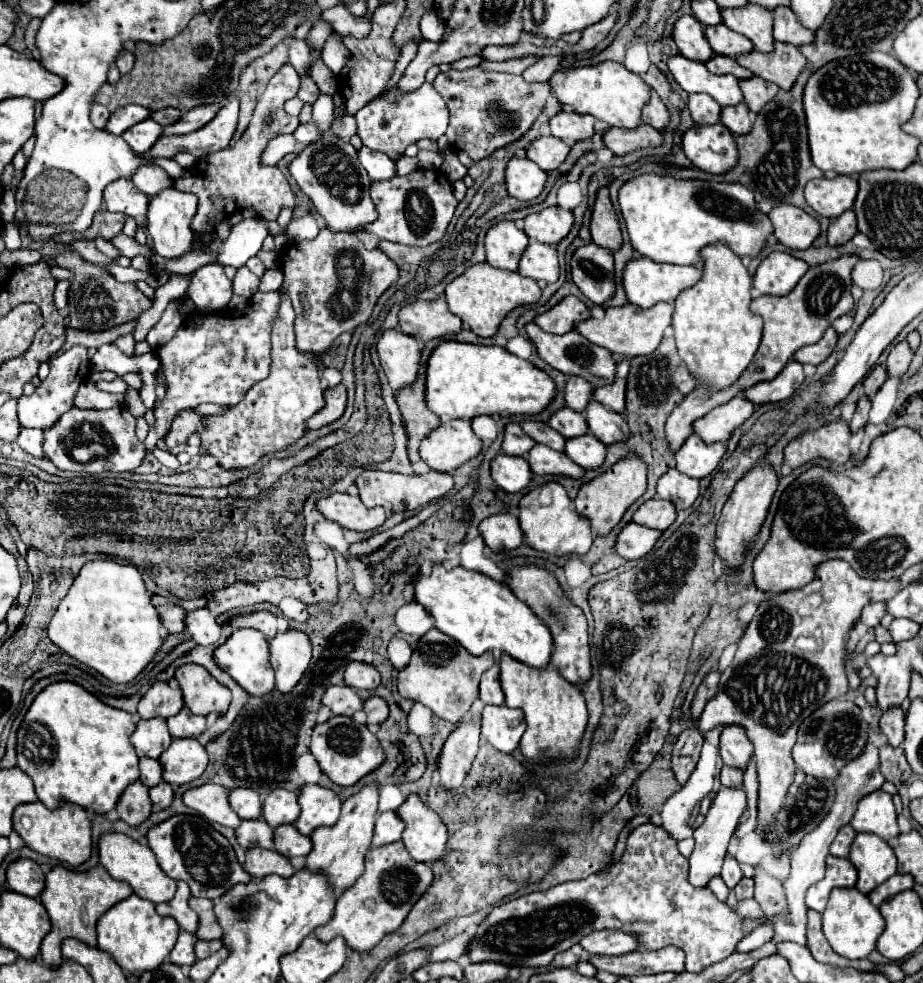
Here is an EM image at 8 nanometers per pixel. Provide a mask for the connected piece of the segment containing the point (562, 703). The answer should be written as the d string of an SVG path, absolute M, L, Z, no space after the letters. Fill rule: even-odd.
M502 654L498 666L506 704L510 708L524 710L526 732L520 740L522 754L536 762L548 762L550 758L556 758L560 754L572 756L580 746L580 738L588 720L582 690L578 690L578 686L570 684L566 678L560 676L556 668L550 666L540 670L530 668L528 664L522 664L520 660L514 660L506 654Z

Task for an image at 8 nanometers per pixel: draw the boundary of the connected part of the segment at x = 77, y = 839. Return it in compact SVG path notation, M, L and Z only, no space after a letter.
M40 800L30 804L20 804L14 810L12 816L14 830L22 836L26 846L36 850L38 854L56 858L60 862L66 862L70 866L80 866L90 858L92 850L92 832L90 832L90 820L84 812L84 808L78 808L76 804L60 804L58 808L50 810Z

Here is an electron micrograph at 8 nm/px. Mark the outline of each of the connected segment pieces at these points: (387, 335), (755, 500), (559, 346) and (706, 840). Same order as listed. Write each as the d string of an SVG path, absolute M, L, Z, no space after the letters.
M398 328L384 330L380 334L376 352L392 390L398 390L414 382L422 346L424 342L420 338L416 340L414 336L404 334Z
M760 458L734 486L734 490L718 518L718 530L716 530L716 542L714 542L714 548L726 566L738 566L742 562L746 546L754 540L756 532L760 530L760 526L768 514L768 506L776 492L776 486L778 486L778 474L766 458Z
M534 322L526 324L526 332L530 336L530 340L534 342L536 346L536 352L538 356L550 364L552 368L560 370L562 374L566 376L582 376L586 378L592 386L602 386L602 384L610 384L614 380L614 358L612 354L606 350L606 348L600 348L596 344L592 344L590 340L582 338L576 330L570 330L566 334L548 334L548 332L542 332L542 328L538 328Z
M720 786L720 790L716 792L716 796L710 804L710 810L708 810L702 826L698 826L694 830L696 846L694 846L694 852L690 856L690 884L706 886L710 876L720 874L728 842L730 842L730 838L738 826L740 816L744 814L746 806L748 806L748 798L744 792L744 786Z

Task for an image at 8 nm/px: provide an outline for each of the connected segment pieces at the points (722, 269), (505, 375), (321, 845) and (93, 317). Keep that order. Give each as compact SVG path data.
M716 242L702 248L702 262L698 268L702 270L702 278L692 288L682 290L678 298L672 302L674 304L672 324L674 324L676 346L678 346L682 364L698 376L700 386L710 384L712 388L726 388L742 374L742 370L754 358L762 336L762 318L750 310L752 276L744 266L744 262L740 260L740 256L734 254L726 244Z
M442 340L426 364L426 406L436 416L472 420L480 414L538 414L556 394L552 378L500 346Z
M366 784L358 794L342 804L342 814L334 826L318 826L312 832L312 852L306 856L308 870L322 870L328 874L336 890L346 890L364 872L364 854L370 848L374 822L378 818L378 784Z
M64 252L56 256L56 264L74 270L74 280L68 292L68 304L70 304L70 314L68 314L68 326L78 328L78 330L108 330L114 326L120 326L128 320L136 320L142 312L152 308L152 300L144 296L136 284L120 284L116 282L106 270L100 266L86 264L78 254Z

